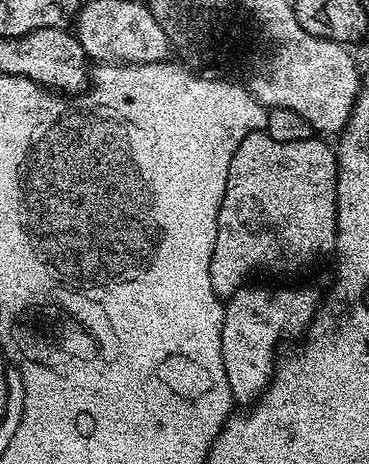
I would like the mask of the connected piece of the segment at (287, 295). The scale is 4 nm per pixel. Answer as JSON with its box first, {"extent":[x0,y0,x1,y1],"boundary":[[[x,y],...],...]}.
{"extent":[222,282,322,406],"boundary":[[[260,282],[239,288],[224,304],[222,362],[226,366],[232,399],[240,406],[255,401],[267,388],[278,367],[276,347],[287,336],[296,336],[299,332],[301,335],[322,304],[321,293],[319,296],[312,288],[267,288],[256,283]]]}

